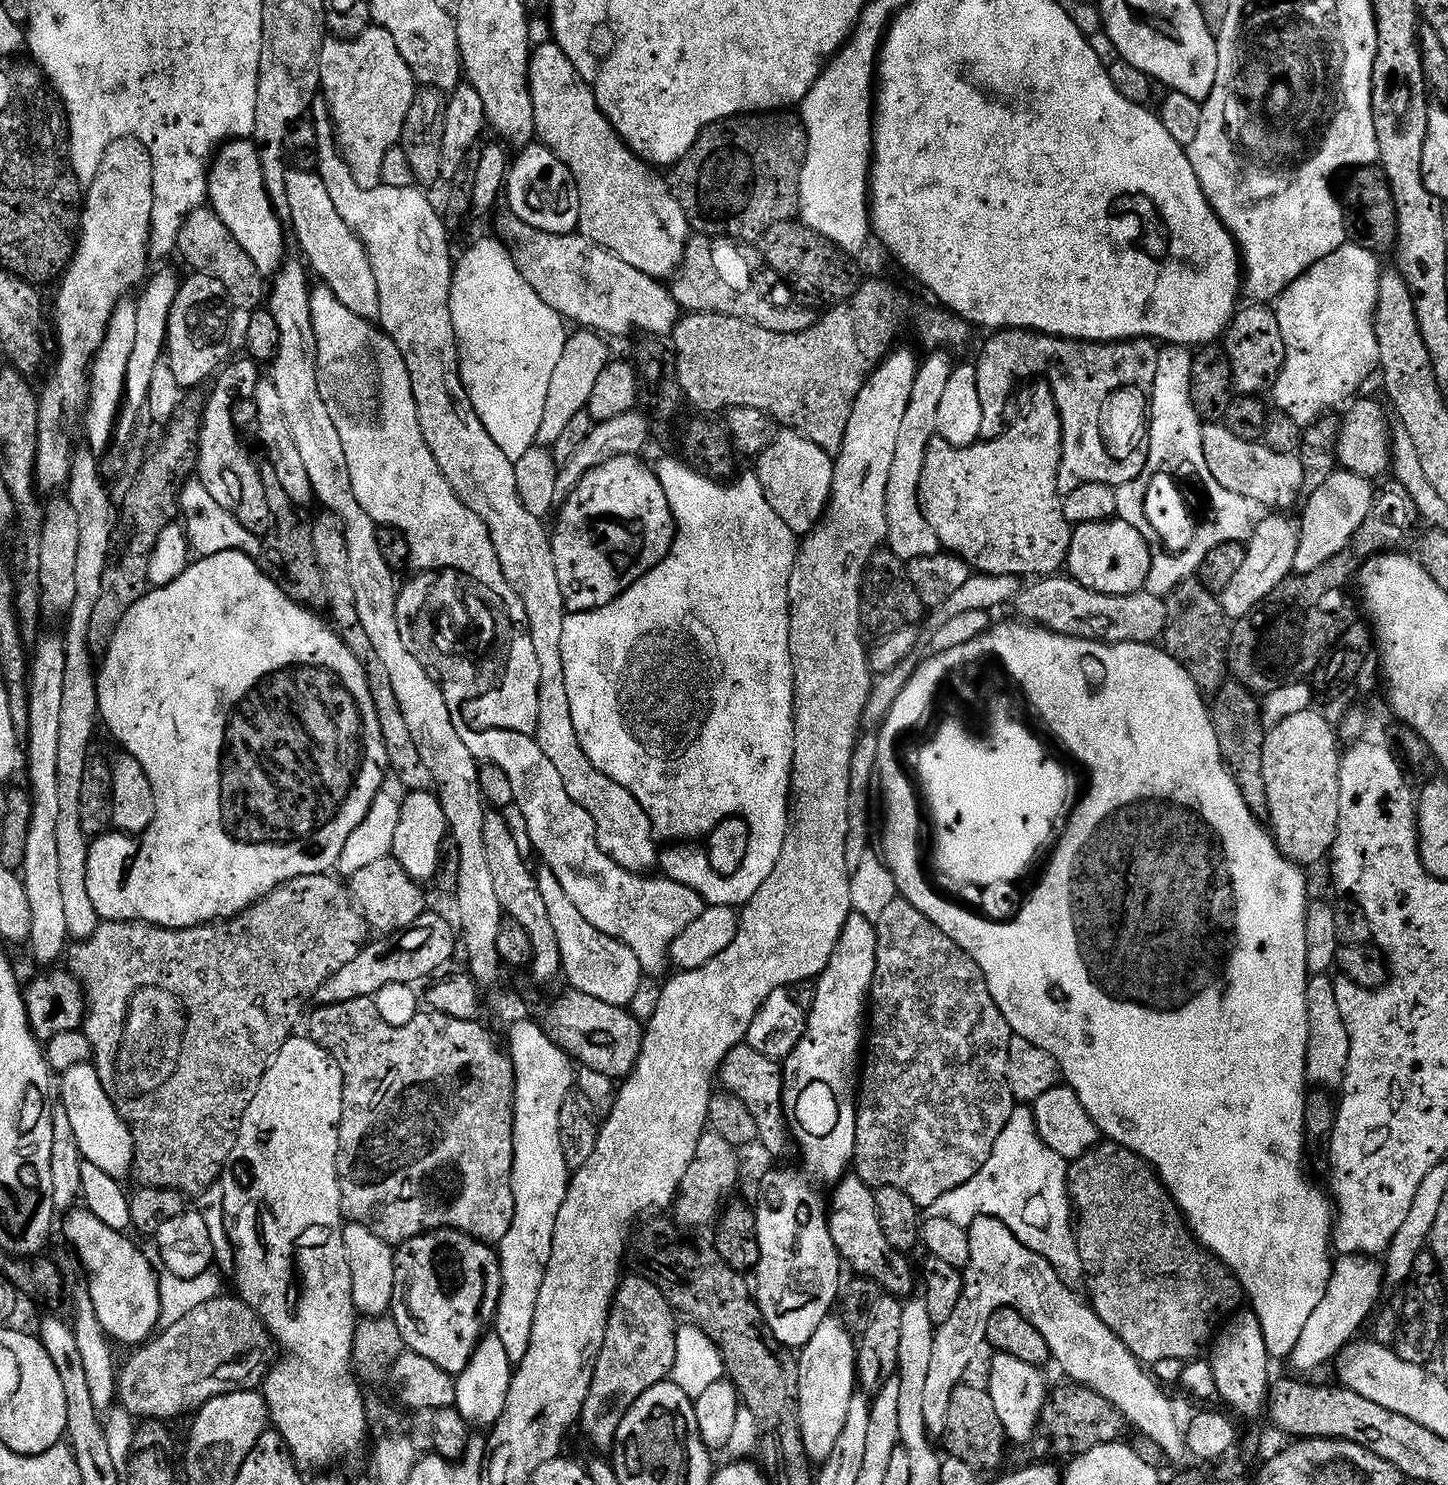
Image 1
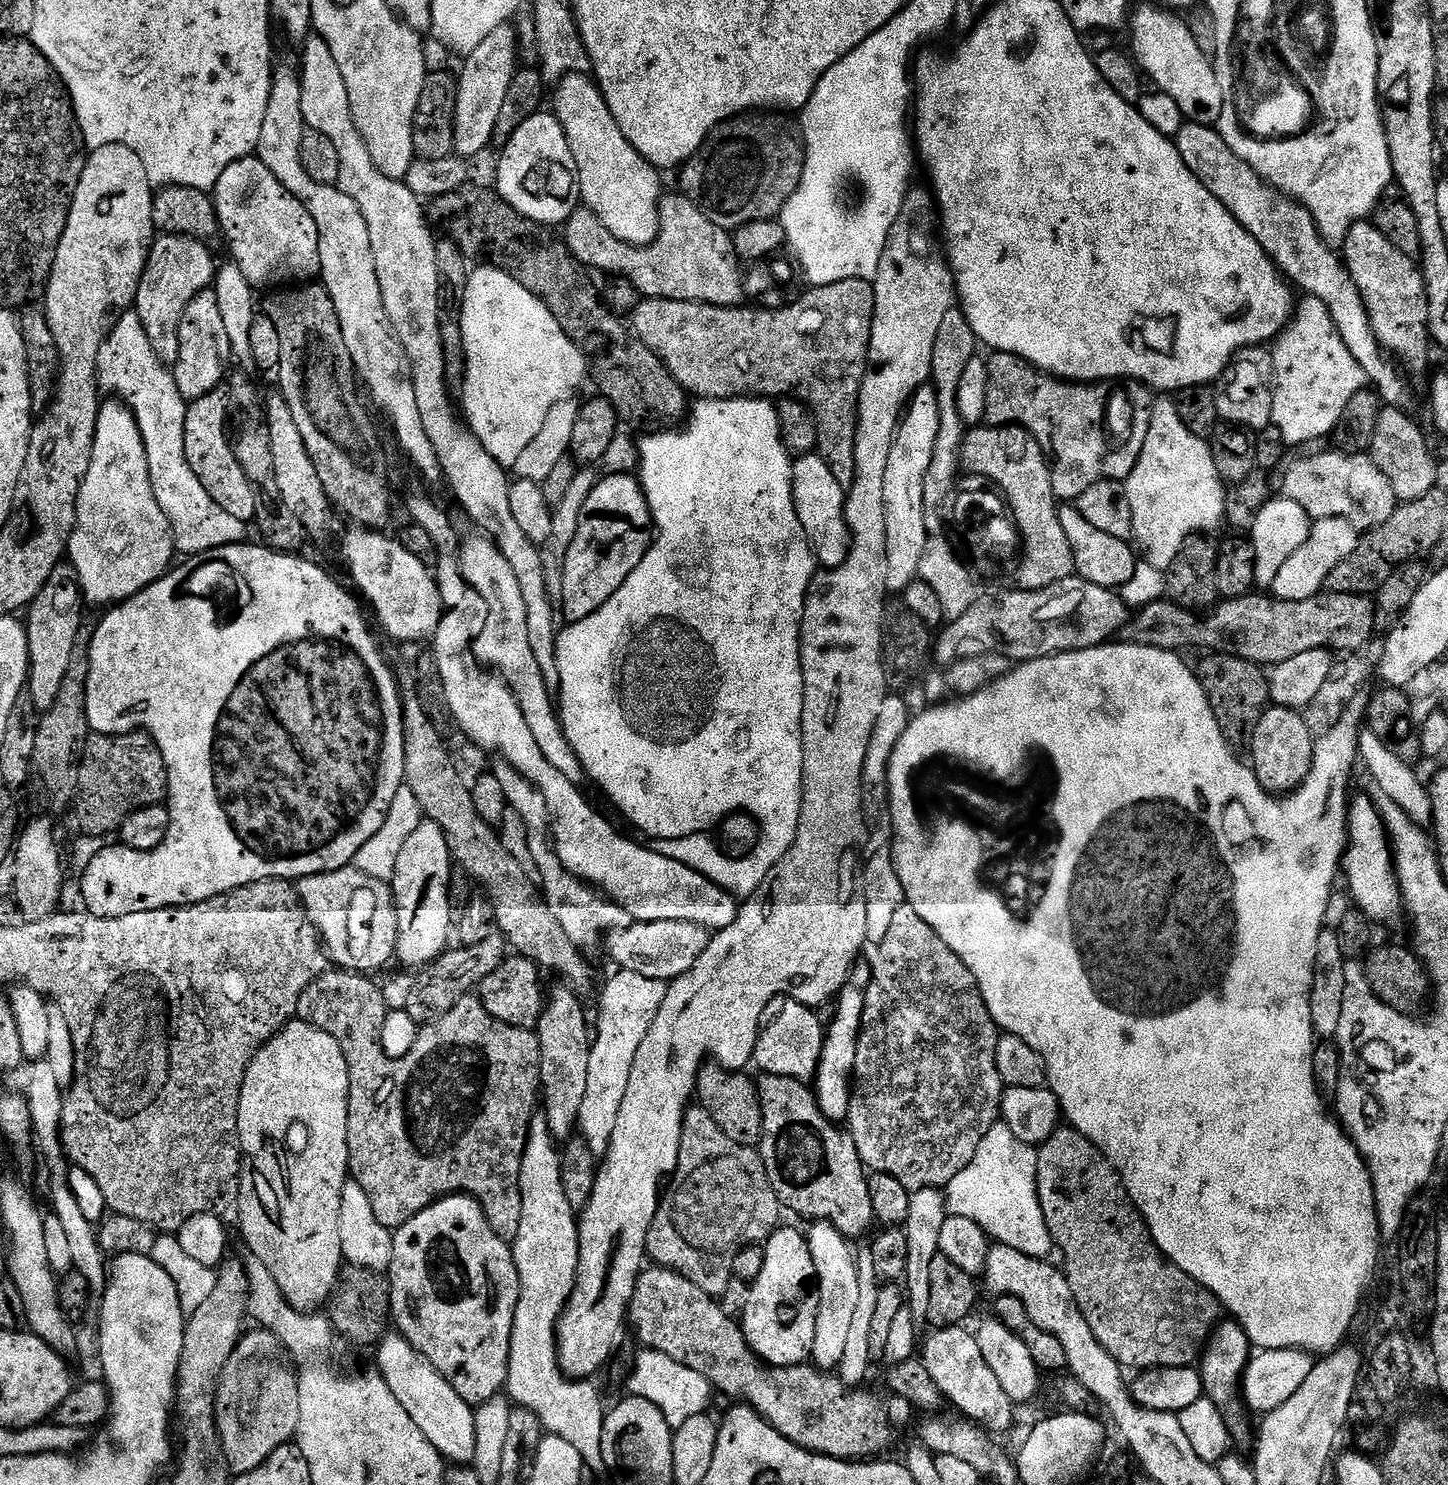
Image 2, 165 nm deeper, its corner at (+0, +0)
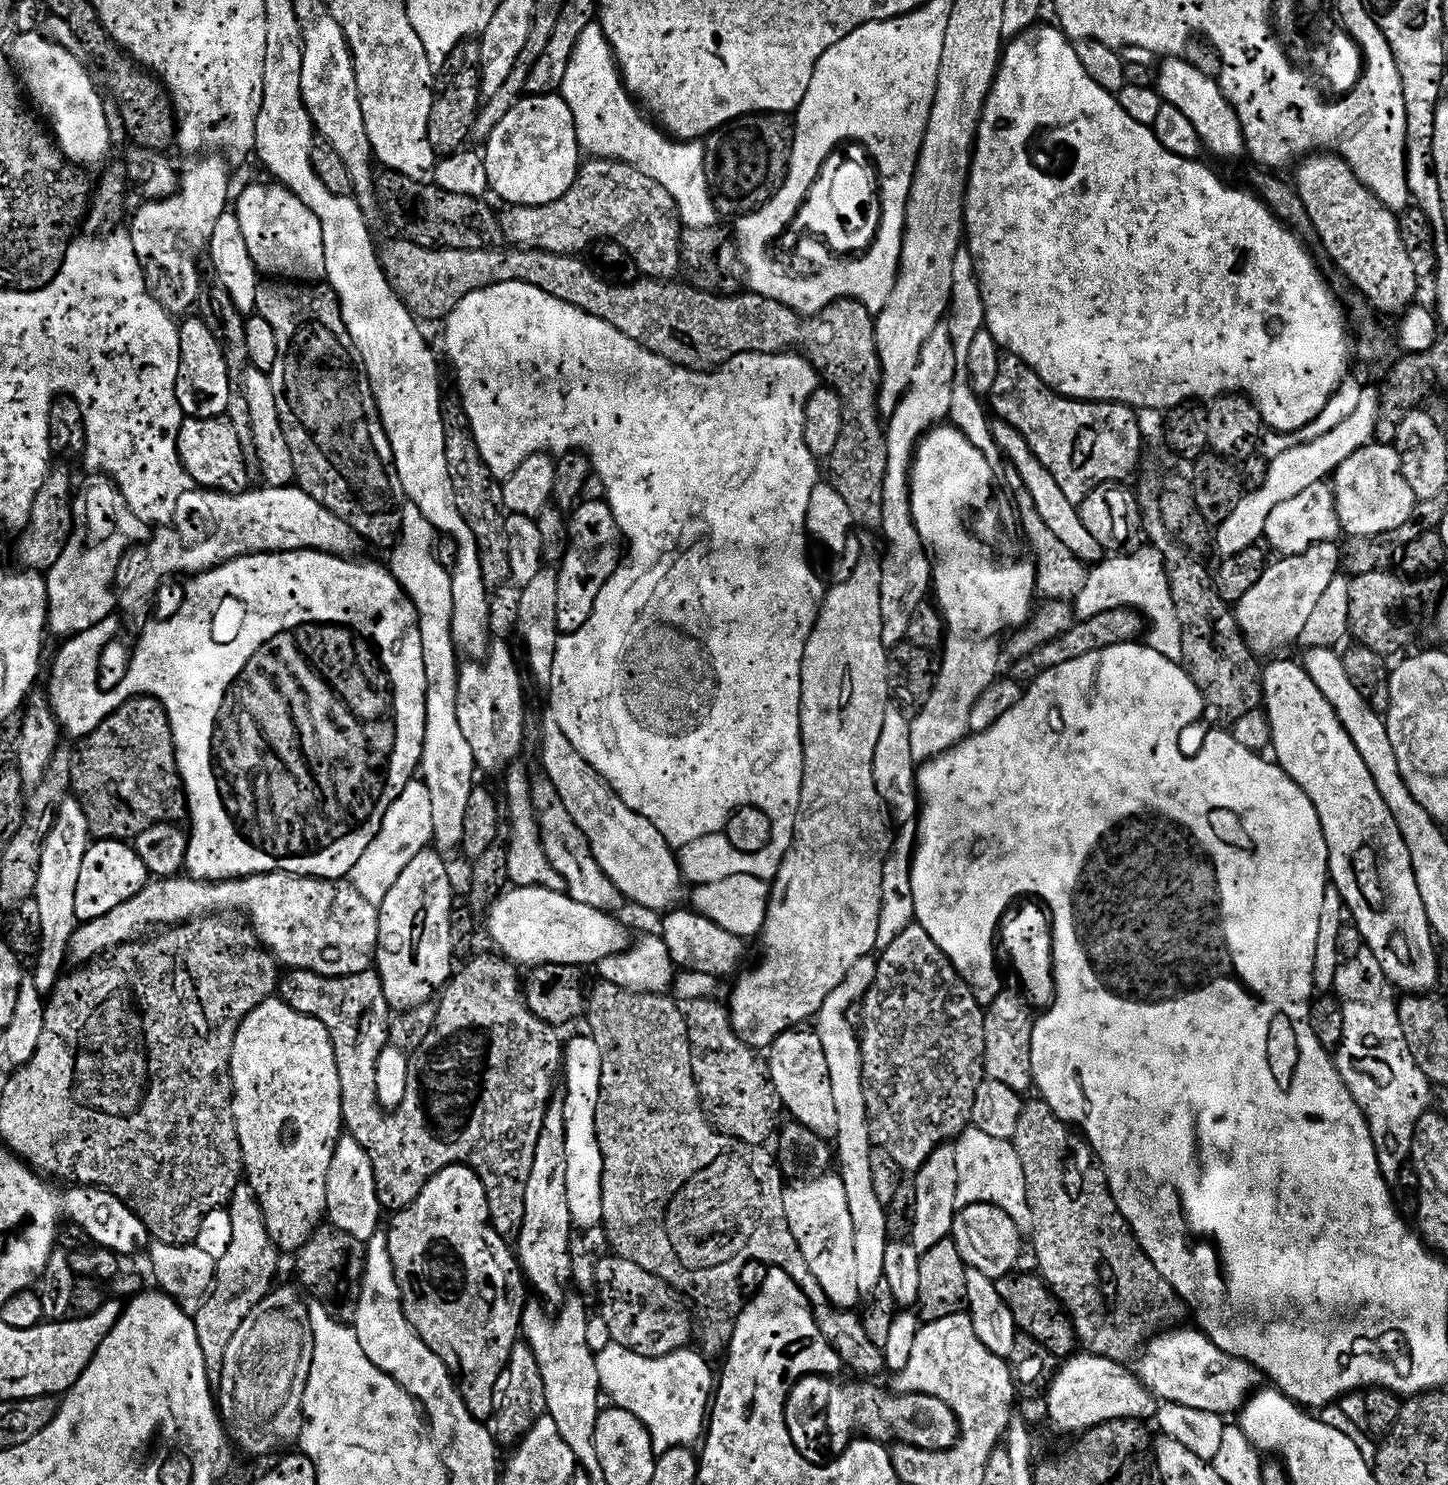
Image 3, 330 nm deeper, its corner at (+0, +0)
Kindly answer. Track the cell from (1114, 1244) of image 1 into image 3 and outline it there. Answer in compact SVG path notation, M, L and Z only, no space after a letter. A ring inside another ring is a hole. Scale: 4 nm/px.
M1033 1098L1032 1101L1029 1099L1025 1103L1022 1114L1018 1118L1018 1130L1014 1134L1012 1143L1015 1144L1018 1150L1018 1158L1022 1162L1022 1170L1026 1178L1026 1198L1030 1202L1030 1210L1032 1211L1030 1239L1032 1239L1032 1248L1036 1251L1036 1264L1040 1267L1038 1272L1044 1283L1052 1289L1057 1300L1064 1305L1068 1315L1072 1317L1072 1325L1076 1327L1077 1341L1083 1347L1085 1344L1088 1347L1085 1349L1091 1355L1126 1362L1130 1356L1134 1355L1133 1357L1135 1357L1152 1337L1183 1325L1185 1323L1183 1321L1184 1316L1186 1320L1184 1299L1174 1290L1174 1286L1170 1286L1170 1282L1166 1282L1166 1278L1162 1278L1162 1274L1158 1274L1154 1262L1150 1262L1150 1258L1142 1250L1140 1243L1136 1241L1136 1236L1132 1233L1132 1227L1128 1225L1126 1218L1122 1218L1122 1214L1114 1202L1112 1191L1108 1185L1108 1179L1103 1168L1100 1166L1100 1161L1096 1159L1096 1153L1093 1152L1092 1145L1084 1139L1083 1135L1077 1134L1069 1125L1057 1118L1054 1110L1050 1110L1050 1106L1045 1100Z

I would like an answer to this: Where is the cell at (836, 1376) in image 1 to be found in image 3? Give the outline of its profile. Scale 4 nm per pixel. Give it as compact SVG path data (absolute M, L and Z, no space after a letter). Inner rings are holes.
M820 1174L815 1178L796 1182L796 1185L785 1187L784 1205L786 1206L786 1222L790 1222L790 1230L802 1250L802 1258L810 1266L814 1278L826 1290L826 1298L836 1308L855 1309L861 1303L862 1294L858 1290L858 1273L856 1255L854 1254L854 1221L850 1218L850 1206L846 1202L846 1186L839 1174Z

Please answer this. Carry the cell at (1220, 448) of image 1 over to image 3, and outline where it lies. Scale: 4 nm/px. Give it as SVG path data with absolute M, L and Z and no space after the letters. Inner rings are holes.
M1371 443L1365 446L1362 450L1355 451L1354 454L1350 454L1350 458L1346 458L1346 462L1342 462L1342 466L1338 466L1338 470L1331 477L1330 483L1332 485L1332 493L1336 499L1336 509L1338 510L1338 518L1340 519L1341 527L1343 531L1347 533L1349 537L1353 536L1381 536L1387 532L1393 532L1399 528L1407 529L1408 523L1413 523L1416 516L1416 505L1418 503L1414 490L1410 490L1410 482L1406 482L1406 474L1402 472L1402 458L1398 458L1395 447L1390 444L1378 444Z

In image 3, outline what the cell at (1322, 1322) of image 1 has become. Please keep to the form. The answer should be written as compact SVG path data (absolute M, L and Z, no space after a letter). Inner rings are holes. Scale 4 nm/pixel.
M1190 1326L1169 1329L1152 1337L1139 1360L1138 1377L1161 1401L1222 1417L1239 1413L1249 1396L1262 1384L1262 1373L1253 1364L1226 1354L1204 1332Z

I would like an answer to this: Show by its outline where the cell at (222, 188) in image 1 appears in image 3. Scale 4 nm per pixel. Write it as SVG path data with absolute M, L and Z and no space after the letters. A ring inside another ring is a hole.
M279 182L252 184L240 197L235 197L234 211L242 222L250 256L256 263L256 271L268 278L279 278L285 282L320 282L326 277L326 250L322 246L322 222L314 218L314 210L306 206L289 188Z

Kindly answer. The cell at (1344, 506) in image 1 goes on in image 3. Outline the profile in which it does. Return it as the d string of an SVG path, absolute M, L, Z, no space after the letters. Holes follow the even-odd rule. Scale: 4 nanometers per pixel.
M1329 542L1277 561L1277 564L1269 563L1265 567L1262 578L1258 578L1258 583L1246 593L1246 598L1234 605L1240 630L1252 652L1260 658L1299 641L1310 613L1316 609L1322 593L1341 571L1342 548L1339 543Z

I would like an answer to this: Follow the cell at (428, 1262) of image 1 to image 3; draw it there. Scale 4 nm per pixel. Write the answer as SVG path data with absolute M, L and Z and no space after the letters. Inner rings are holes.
M465 1164L450 1165L446 1169L442 1169L437 1176L430 1178L430 1182L422 1190L422 1194L418 1194L418 1198L413 1204L397 1212L391 1217L392 1225L386 1228L388 1238L388 1249L390 1250L390 1258L394 1262L394 1274L398 1278L398 1286L400 1287L400 1301L404 1307L406 1318L410 1322L410 1326L414 1326L414 1330L422 1338L422 1342L426 1342L426 1346L430 1346L430 1350L434 1350L434 1354L438 1354L438 1358L442 1358L442 1362L453 1373L458 1381L458 1387L462 1398L466 1402L466 1406L470 1410L470 1414L474 1414L476 1420L485 1422L491 1421L492 1411L494 1410L494 1386L498 1386L498 1378L502 1374L502 1370L506 1366L506 1362L510 1358L510 1354L514 1350L514 1346L522 1336L522 1321L524 1318L524 1306L526 1297L524 1297L524 1288L526 1292L526 1281L522 1275L522 1269L518 1263L518 1256L515 1251L510 1249L509 1241L505 1240L499 1232L496 1231L491 1219L492 1212L488 1208L489 1189L480 1180L480 1175L473 1168L467 1168Z

